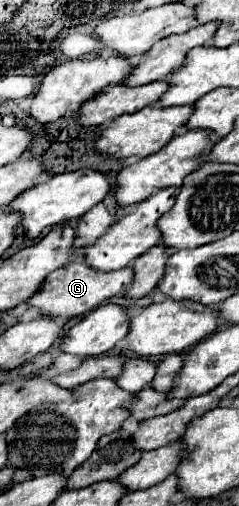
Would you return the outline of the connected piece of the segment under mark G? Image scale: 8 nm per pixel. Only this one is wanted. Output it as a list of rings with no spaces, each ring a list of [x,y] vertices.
[[[74,261],[74,263],[68,263],[52,273],[48,273],[44,283],[40,285],[38,293],[34,293],[34,297],[30,297],[26,301],[26,305],[36,307],[42,317],[72,319],[72,317],[80,317],[80,315],[96,309],[104,301],[122,293],[126,289],[126,285],[130,285],[130,281],[132,281],[130,267],[120,269],[120,271],[110,271],[110,273],[98,273],[96,269],[90,269],[88,265],[84,265],[82,261]]]

